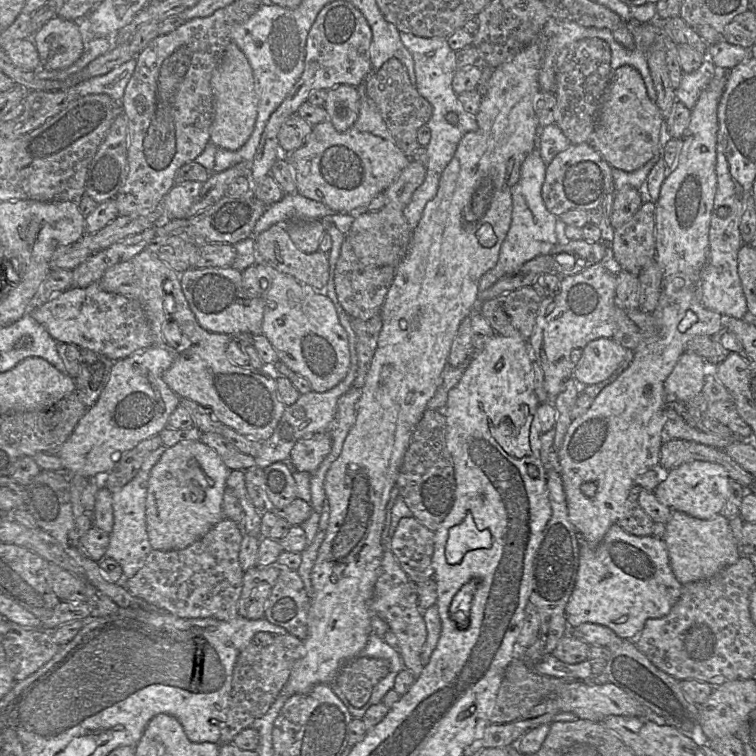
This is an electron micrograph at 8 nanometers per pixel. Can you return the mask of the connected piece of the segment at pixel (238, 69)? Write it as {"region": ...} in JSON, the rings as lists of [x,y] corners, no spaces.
{"region":[[[234,41],[226,48],[219,66],[213,71],[210,85],[213,95],[214,119],[210,128],[210,142],[219,148],[235,151],[251,136],[259,106],[253,70],[245,54]]]}

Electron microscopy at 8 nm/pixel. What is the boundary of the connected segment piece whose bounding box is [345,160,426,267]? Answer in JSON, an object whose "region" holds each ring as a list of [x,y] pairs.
{"region":[[[410,161],[410,163],[401,171],[394,182],[384,191],[385,205],[377,211],[364,212],[355,216],[347,238],[349,239],[353,251],[363,265],[366,266],[393,266],[396,267],[405,256],[412,235],[406,218],[403,214],[404,208],[410,203],[413,193],[424,182],[426,176],[426,166],[420,162]]]}

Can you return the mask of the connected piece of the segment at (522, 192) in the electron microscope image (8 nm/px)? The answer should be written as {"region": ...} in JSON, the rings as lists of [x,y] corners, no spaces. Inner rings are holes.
{"region":[[[537,128],[535,147],[522,163],[520,179],[513,188],[512,225],[501,247],[497,264],[480,279],[480,293],[490,288],[505,275],[517,271],[528,261],[538,256],[550,254],[551,250],[559,244],[556,233],[556,224],[559,219],[548,211],[542,197],[542,186],[545,181],[547,166],[540,154],[541,129],[543,128]]]}

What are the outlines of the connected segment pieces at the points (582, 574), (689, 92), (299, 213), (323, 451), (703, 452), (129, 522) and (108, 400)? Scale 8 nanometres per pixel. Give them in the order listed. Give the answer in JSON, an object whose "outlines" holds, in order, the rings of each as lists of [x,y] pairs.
{"outlines":[[[[613,524],[598,544],[580,538],[579,564],[573,591],[565,607],[569,628],[593,623],[610,628],[619,638],[634,641],[650,618],[666,616],[681,595],[682,584],[676,579],[664,539],[655,536],[635,536],[618,524]]],[[[704,59],[702,65],[691,73],[684,73],[680,86],[675,89],[677,101],[692,109],[702,91],[707,87],[716,73],[717,67],[709,59]]],[[[298,192],[285,194],[280,201],[267,207],[257,221],[252,235],[260,234],[275,224],[283,224],[291,220],[321,220],[336,213],[339,212]]],[[[327,432],[299,439],[290,452],[289,464],[298,471],[313,474],[329,454],[331,447],[332,440]]],[[[666,439],[660,448],[659,470],[663,473],[679,465],[694,461],[709,461],[722,465],[728,472],[731,481],[741,485],[751,486],[755,480],[753,476],[730,458],[724,449],[717,449],[693,441],[680,439]]],[[[161,445],[148,454],[136,476],[122,488],[112,493],[114,523],[105,557],[112,558],[121,565],[124,578],[134,576],[143,566],[146,557],[152,550],[147,534],[145,513],[148,482],[153,467],[159,462],[167,448],[170,447]]],[[[151,346],[114,362],[98,401],[87,409],[58,453],[65,473],[84,477],[107,475],[125,453],[168,427],[170,416],[181,402],[163,380],[163,373],[174,359],[167,350]]]]}

